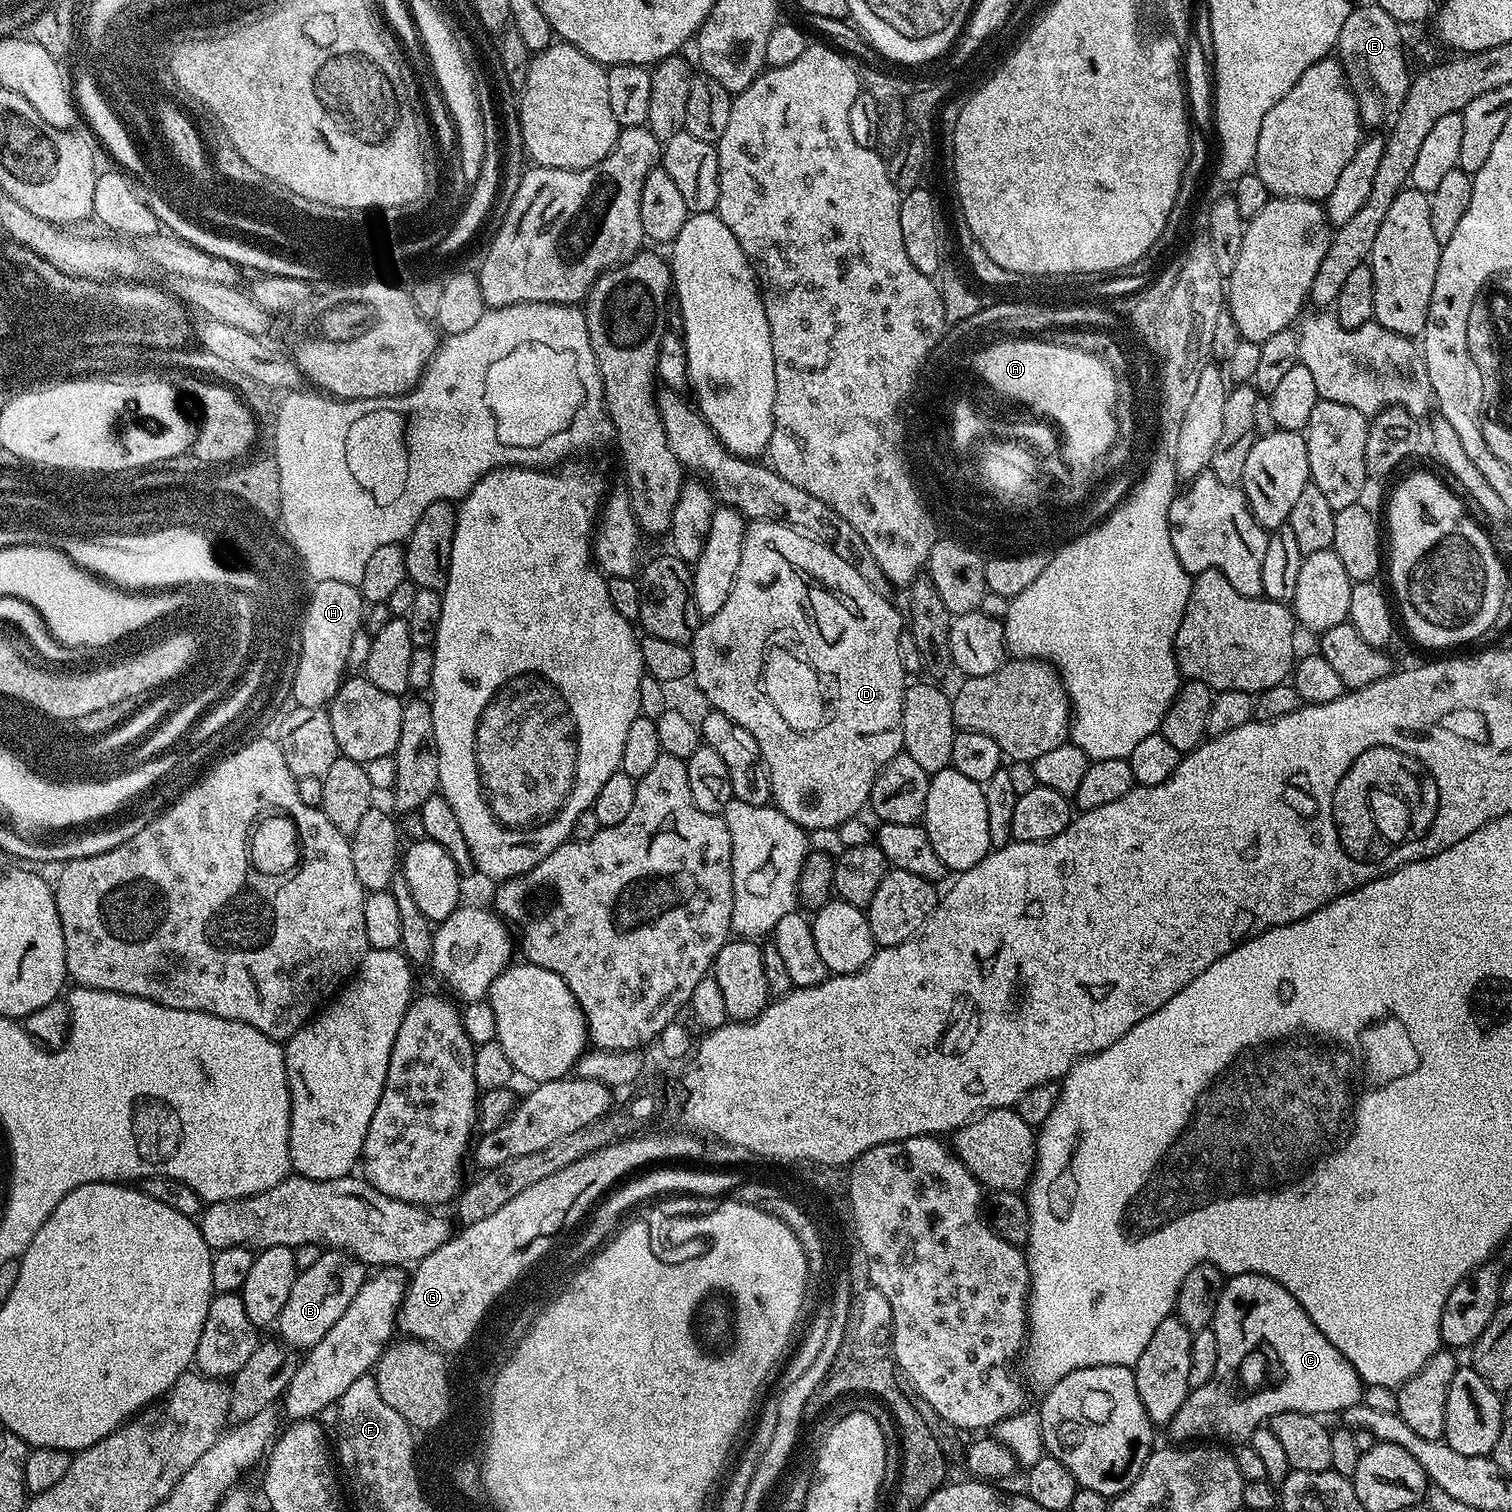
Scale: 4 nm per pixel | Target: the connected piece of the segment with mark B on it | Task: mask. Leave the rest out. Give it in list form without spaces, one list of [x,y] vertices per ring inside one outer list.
[[[343,1250],[321,1251],[318,1262],[297,1271],[294,1286],[290,1286],[290,1298],[286,1298],[278,1321],[279,1339],[293,1350],[307,1350],[322,1342],[326,1330],[346,1314],[346,1306],[354,1302],[354,1294],[358,1294],[365,1279],[366,1265],[358,1257]]]

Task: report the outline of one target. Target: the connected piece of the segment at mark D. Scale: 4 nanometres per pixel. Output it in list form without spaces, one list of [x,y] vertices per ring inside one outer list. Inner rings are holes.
[[[754,520],[745,527],[742,542],[742,562],[738,562],[738,574],[734,586],[730,590],[730,598],[726,598],[726,606],[718,610],[718,614],[707,617],[699,625],[690,641],[694,666],[691,679],[696,680],[698,687],[704,691],[715,711],[726,714],[742,730],[750,730],[754,734],[754,742],[758,742],[760,755],[764,757],[764,767],[768,770],[772,787],[771,803],[790,822],[809,833],[824,832],[827,828],[836,828],[847,822],[851,816],[865,811],[868,795],[878,778],[880,771],[894,759],[904,746],[902,730],[902,710],[904,709],[904,690],[906,673],[902,666],[900,653],[900,634],[902,631],[902,612],[888,601],[883,592],[876,592],[862,574],[850,562],[846,562],[838,554],[834,554],[831,546],[821,540],[813,540],[811,536],[788,524],[776,524],[772,520]]]

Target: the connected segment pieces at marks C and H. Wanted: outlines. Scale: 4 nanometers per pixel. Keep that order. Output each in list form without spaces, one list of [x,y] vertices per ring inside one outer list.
[[[1247,1272],[1246,1274],[1227,1277],[1222,1294],[1216,1303],[1216,1313],[1210,1326],[1218,1338],[1218,1366],[1208,1384],[1189,1391],[1186,1402],[1182,1402],[1178,1414],[1174,1414],[1172,1423],[1167,1425],[1166,1432],[1169,1432],[1176,1439],[1173,1441],[1188,1442],[1191,1441],[1188,1440],[1191,1436],[1205,1436],[1208,1439],[1205,1441],[1208,1442],[1227,1442],[1232,1446],[1240,1446],[1251,1441],[1254,1430],[1261,1427],[1265,1422],[1271,1421],[1274,1414],[1301,1412],[1302,1414],[1328,1418],[1331,1412],[1343,1414],[1348,1408],[1361,1403],[1363,1396],[1360,1395],[1366,1391],[1366,1388],[1360,1375],[1354,1370],[1354,1366],[1350,1366],[1350,1362],[1346,1362],[1346,1358],[1342,1358],[1342,1354],[1338,1354],[1338,1350],[1332,1345],[1330,1338],[1326,1338],[1326,1334],[1322,1334],[1322,1330],[1318,1330],[1318,1326],[1314,1326],[1314,1322],[1310,1322],[1310,1314],[1306,1314],[1306,1310],[1296,1301],[1294,1294],[1290,1294],[1290,1290],[1286,1290],[1276,1280],[1271,1280],[1270,1277],[1257,1272]]]
[[[327,582],[312,593],[308,604],[312,609],[310,618],[304,623],[308,652],[297,663],[292,696],[299,708],[322,708],[331,704],[346,679],[350,642],[354,642],[354,634],[365,619],[366,601],[357,585]]]

